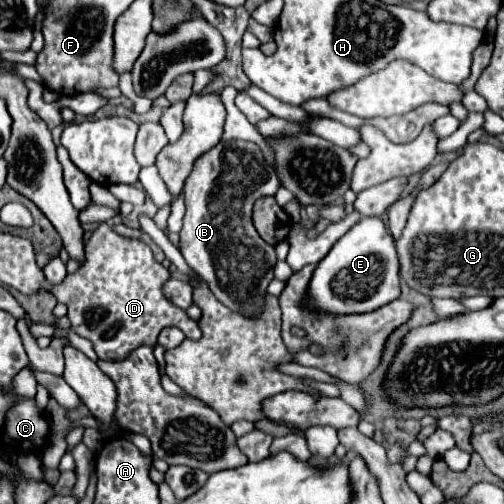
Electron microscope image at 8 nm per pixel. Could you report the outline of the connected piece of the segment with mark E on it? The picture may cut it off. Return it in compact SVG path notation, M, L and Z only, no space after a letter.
M361 218L341 236L329 254L317 264L307 286L301 308L323 314L367 314L399 298L399 258L385 224L375 218Z

